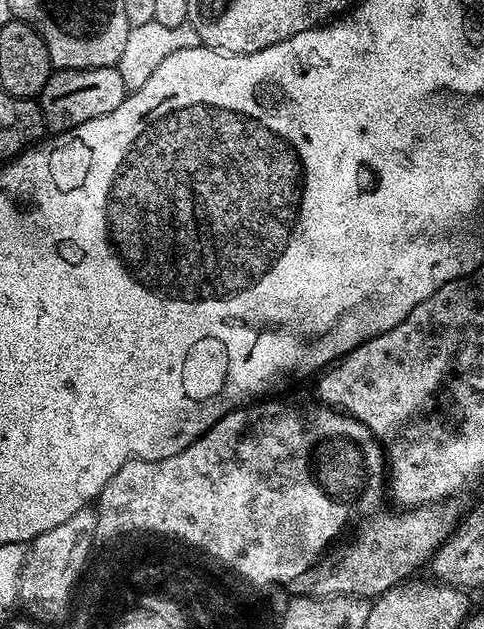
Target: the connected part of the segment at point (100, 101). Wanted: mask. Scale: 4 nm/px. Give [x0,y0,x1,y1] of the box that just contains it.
[37,66,128,132]

